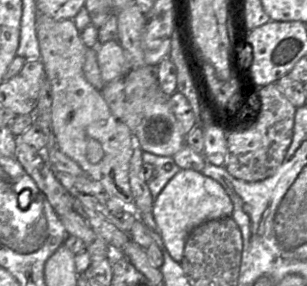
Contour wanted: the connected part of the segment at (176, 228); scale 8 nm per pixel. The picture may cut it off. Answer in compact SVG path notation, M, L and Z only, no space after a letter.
M180 169L154 201L153 216L160 229L163 243L177 262L183 259L189 233L204 222L231 217L233 203L217 181L202 172Z

